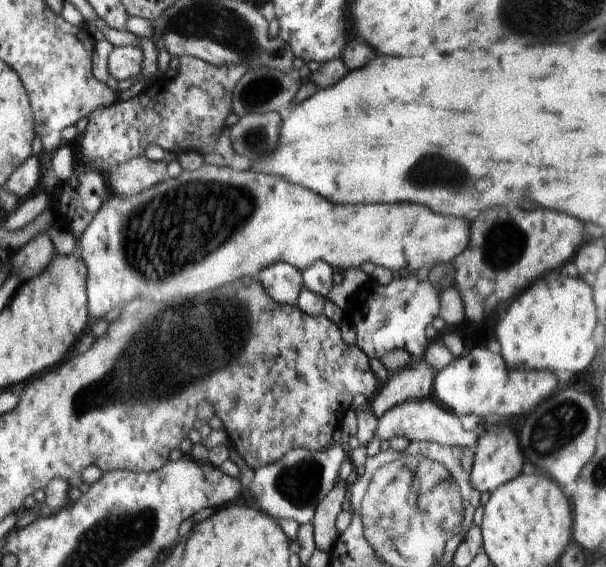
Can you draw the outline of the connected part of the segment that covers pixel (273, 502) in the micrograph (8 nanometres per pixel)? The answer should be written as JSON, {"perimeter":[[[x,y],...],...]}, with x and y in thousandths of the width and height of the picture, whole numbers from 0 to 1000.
{"perimeter":[[[561,780],[528,795],[483,792],[475,795],[455,817],[419,829],[419,841],[411,855],[411,869],[427,898],[436,898],[457,915],[485,915],[488,922],[515,922],[521,894],[559,845],[564,813],[571,810]]]}

